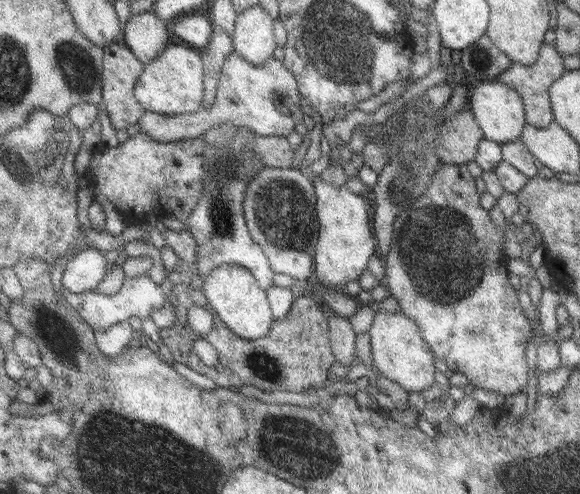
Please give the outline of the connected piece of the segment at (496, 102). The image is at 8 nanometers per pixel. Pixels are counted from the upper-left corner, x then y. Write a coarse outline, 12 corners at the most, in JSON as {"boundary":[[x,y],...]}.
{"boundary":[[497,81],[471,82],[466,104],[482,140],[516,141],[522,99]]}

